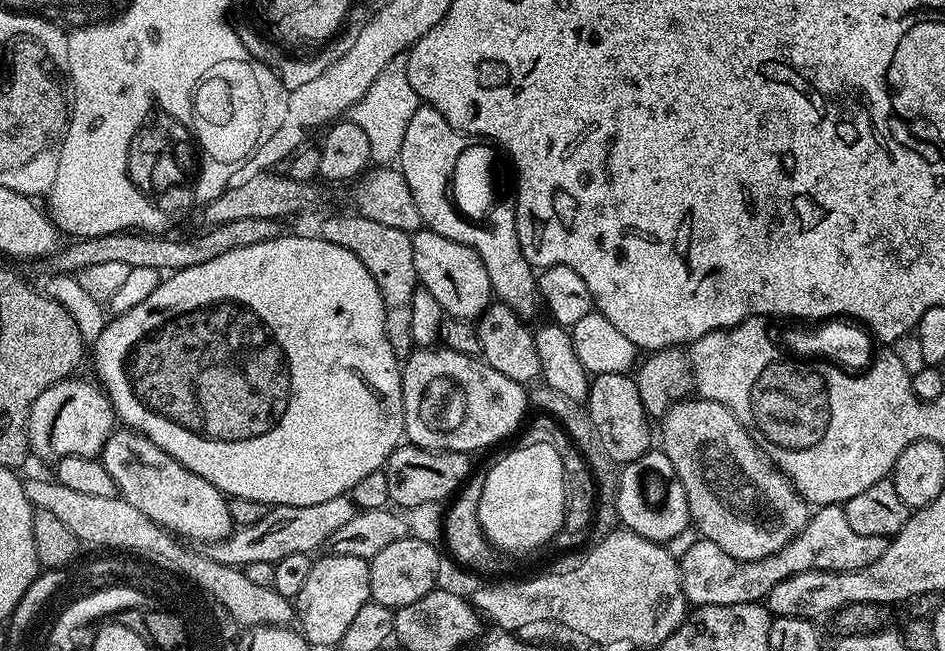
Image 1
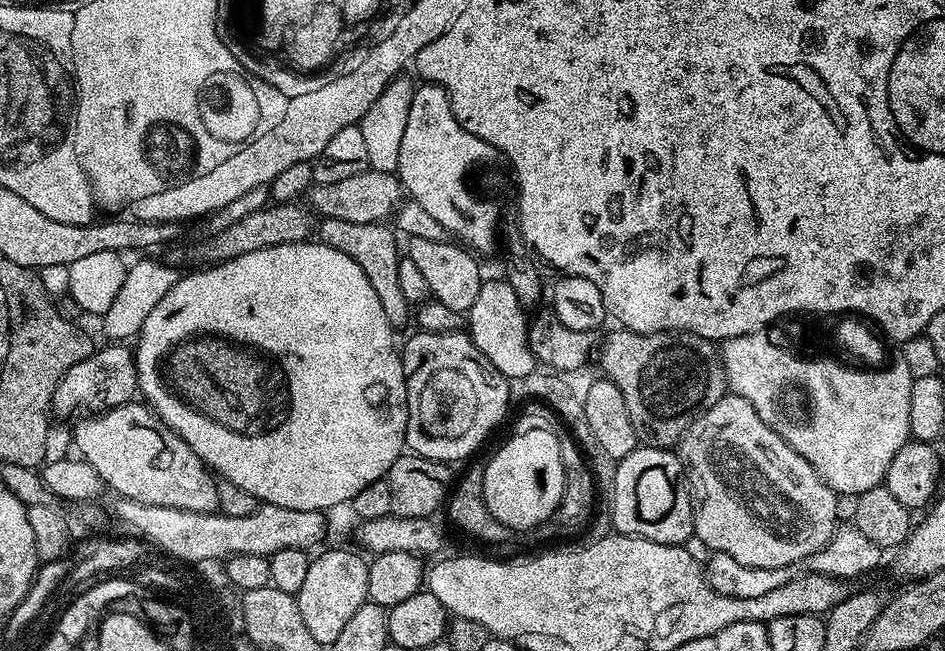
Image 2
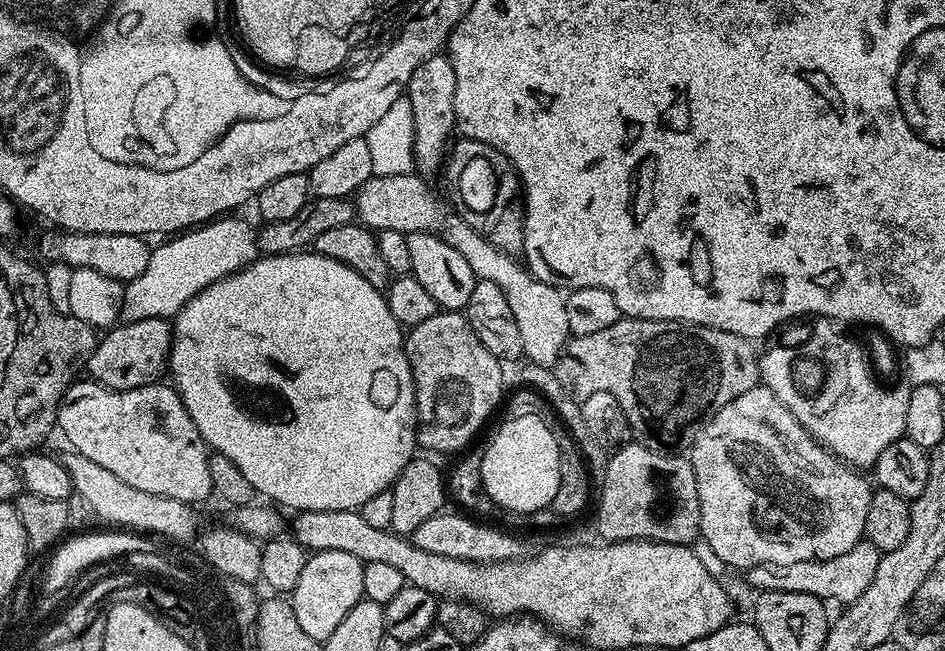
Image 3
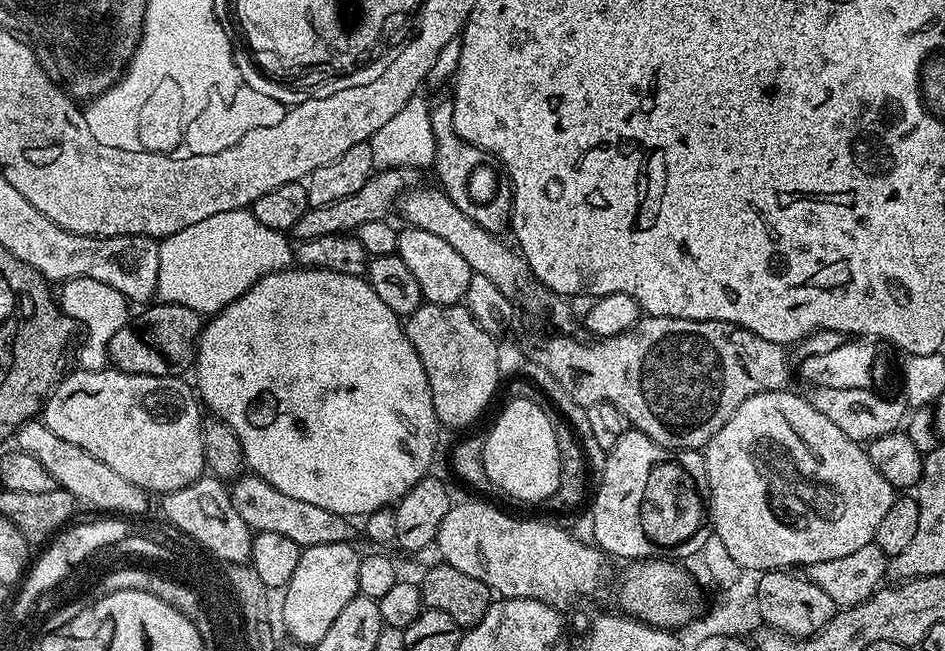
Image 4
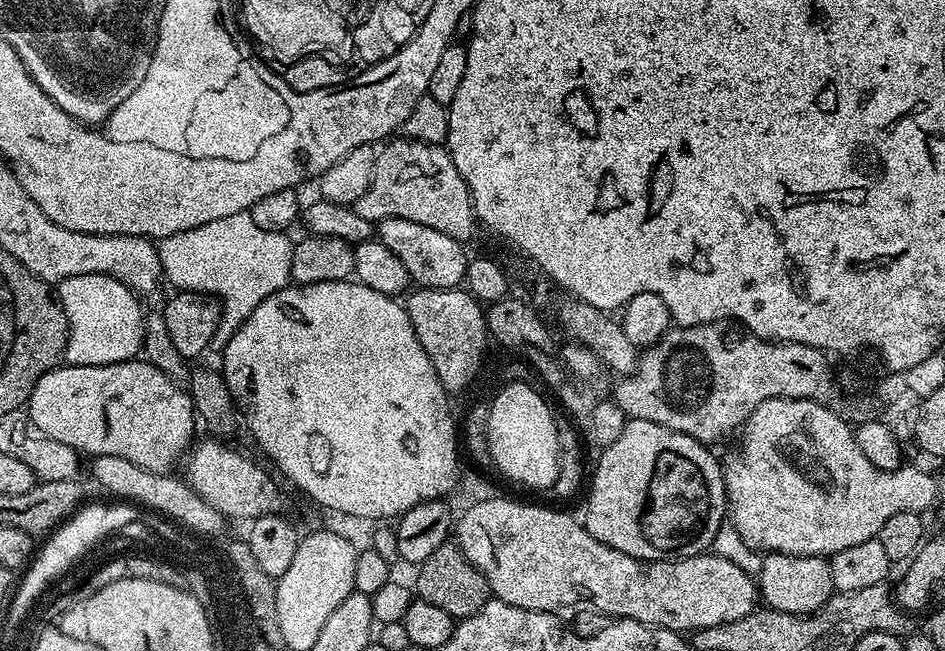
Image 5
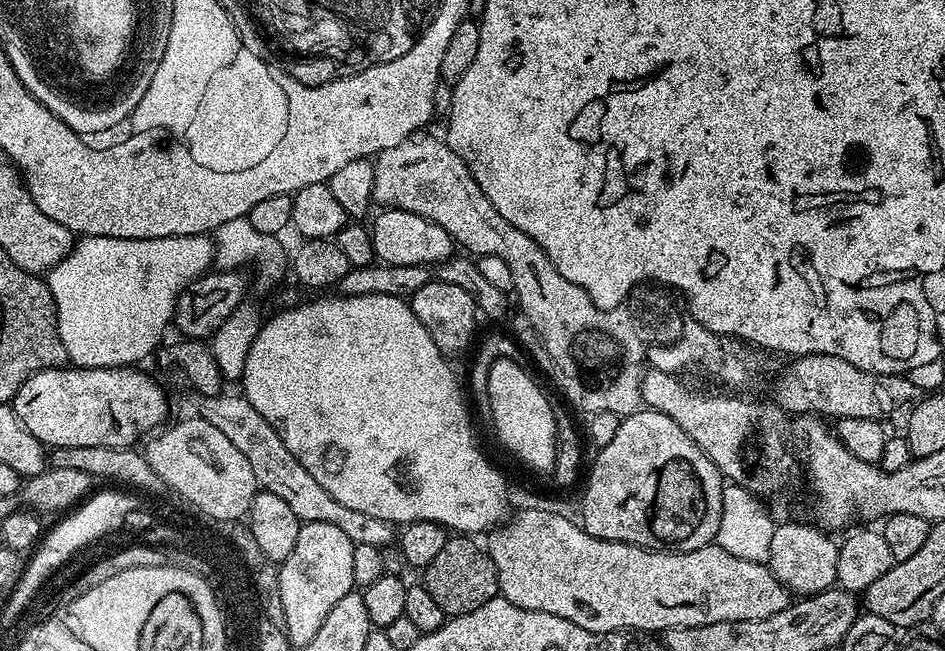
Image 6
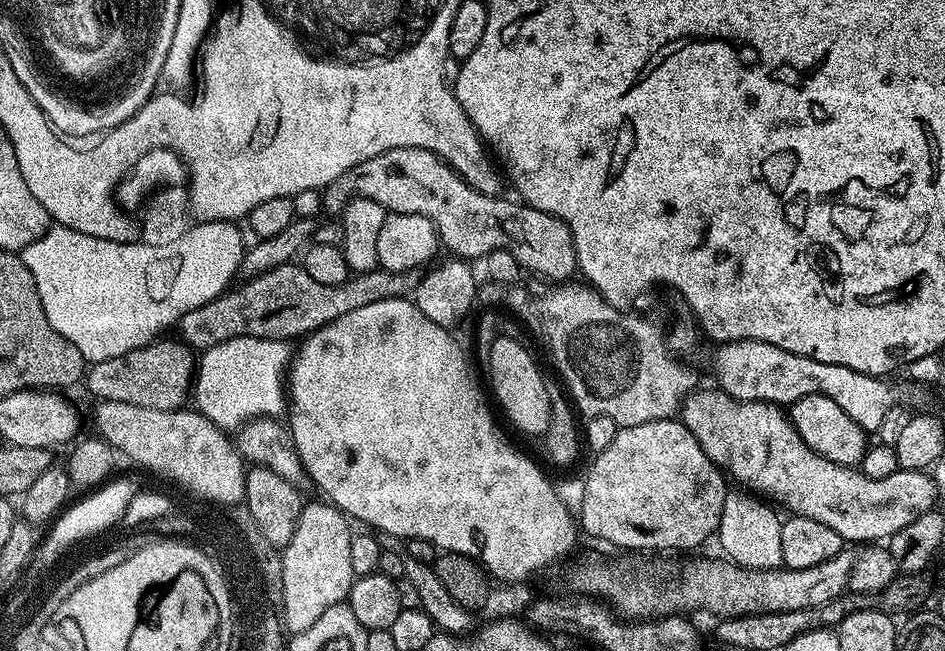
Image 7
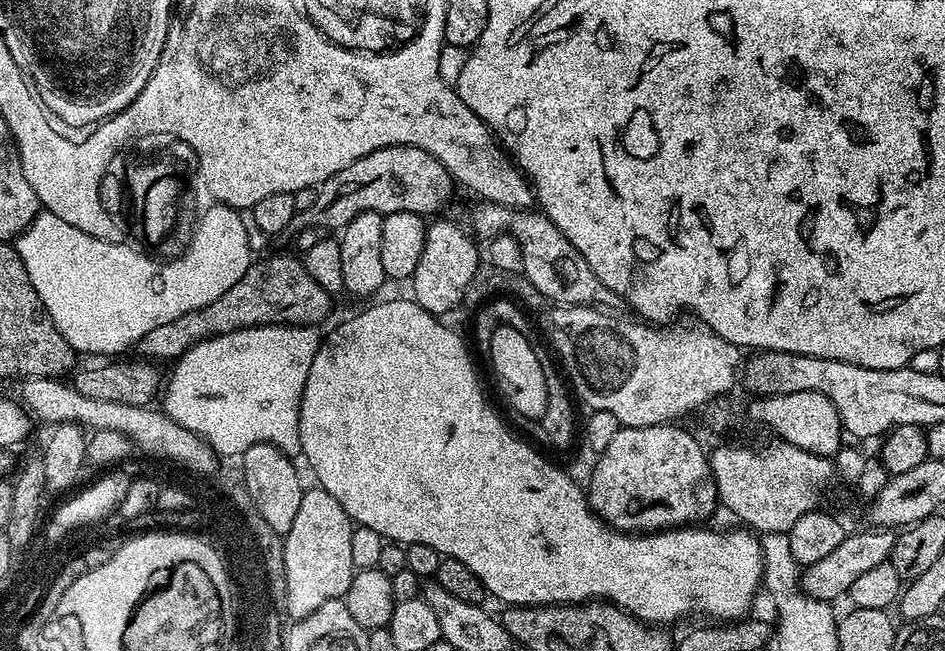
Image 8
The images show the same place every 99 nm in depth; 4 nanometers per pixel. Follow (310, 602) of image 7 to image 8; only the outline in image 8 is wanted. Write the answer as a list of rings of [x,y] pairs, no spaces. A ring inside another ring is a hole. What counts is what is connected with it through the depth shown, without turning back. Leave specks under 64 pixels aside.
[[[312,486],[302,498],[302,506],[298,506],[298,515],[294,517],[294,526],[286,534],[284,542],[286,610],[295,621],[306,618],[318,610],[318,606],[326,606],[326,602],[339,600],[350,590],[350,582],[354,569],[350,562],[350,534],[354,525],[352,519],[338,506],[338,498],[334,498],[322,487]]]

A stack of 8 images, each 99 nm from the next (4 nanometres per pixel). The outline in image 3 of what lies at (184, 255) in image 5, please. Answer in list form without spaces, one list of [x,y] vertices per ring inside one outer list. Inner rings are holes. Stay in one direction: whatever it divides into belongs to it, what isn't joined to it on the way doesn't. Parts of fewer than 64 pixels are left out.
[[[223,216],[203,225],[179,233],[159,247],[152,248],[150,260],[138,278],[125,283],[121,319],[123,321],[141,320],[142,318],[175,317],[181,306],[199,294],[206,286],[220,281],[223,277],[234,273],[246,265],[251,264],[258,254],[258,236],[255,229],[244,220],[235,216]]]

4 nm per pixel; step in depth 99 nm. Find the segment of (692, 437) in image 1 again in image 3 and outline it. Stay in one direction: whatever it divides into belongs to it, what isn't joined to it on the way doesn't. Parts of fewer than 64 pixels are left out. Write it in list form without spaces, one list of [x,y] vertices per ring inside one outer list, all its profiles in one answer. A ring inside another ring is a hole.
[[[757,386],[746,390],[746,394],[738,394],[738,398],[734,398],[734,402],[722,406],[722,410],[718,410],[718,414],[714,414],[714,418],[710,418],[710,422],[701,430],[698,438],[694,438],[690,449],[690,459],[694,478],[698,482],[700,536],[706,542],[710,542],[710,547],[718,553],[718,558],[722,558],[722,562],[729,569],[747,570],[763,564],[790,566],[794,562],[829,560],[830,558],[838,558],[838,554],[846,554],[846,550],[854,550],[856,543],[865,539],[866,514],[870,511],[870,500],[874,491],[870,480],[870,485],[868,485],[868,480],[864,477],[867,475],[847,464],[845,460],[839,460],[833,452],[823,448],[800,425],[798,418],[794,418],[794,414],[790,414],[790,410],[786,410],[786,406],[782,406],[782,402],[778,402],[776,395],[766,387]]]

